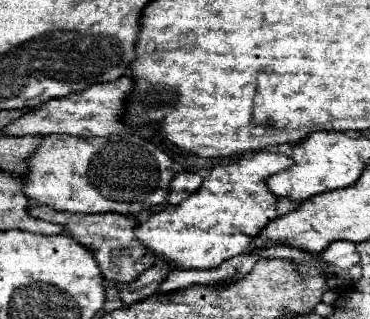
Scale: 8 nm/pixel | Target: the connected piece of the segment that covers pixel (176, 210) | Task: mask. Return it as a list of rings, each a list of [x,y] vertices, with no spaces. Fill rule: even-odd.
[[[258,151],[252,155],[246,155],[230,165],[216,165],[210,169],[208,177],[204,179],[202,187],[192,193],[188,199],[184,199],[180,205],[170,205],[168,209],[154,213],[148,221],[140,223],[136,227],[136,237],[156,255],[166,259],[176,269],[216,269],[224,259],[236,257],[238,253],[248,253],[252,239],[258,235],[260,229],[264,229],[272,219],[278,217],[276,205],[278,197],[270,193],[266,187],[266,179],[274,173],[280,173],[288,169],[294,163],[292,157],[282,153],[270,153],[270,151]]]

